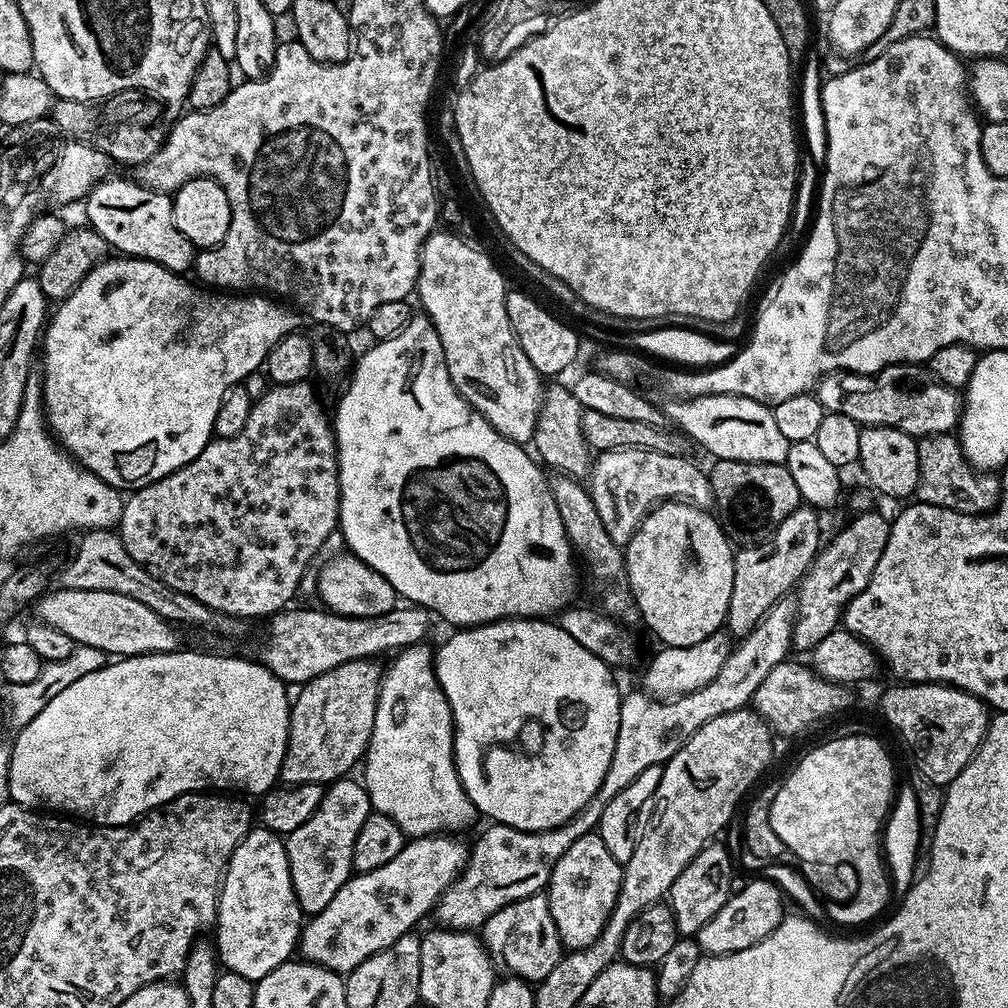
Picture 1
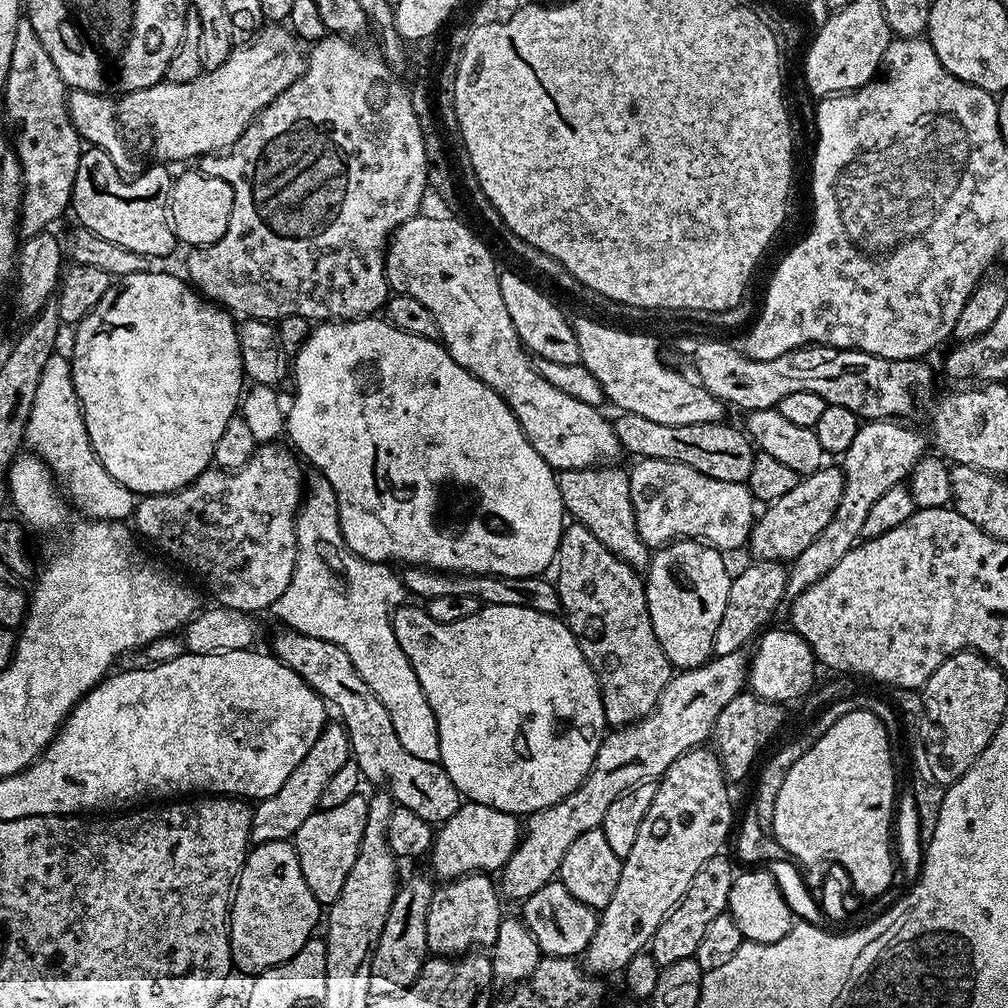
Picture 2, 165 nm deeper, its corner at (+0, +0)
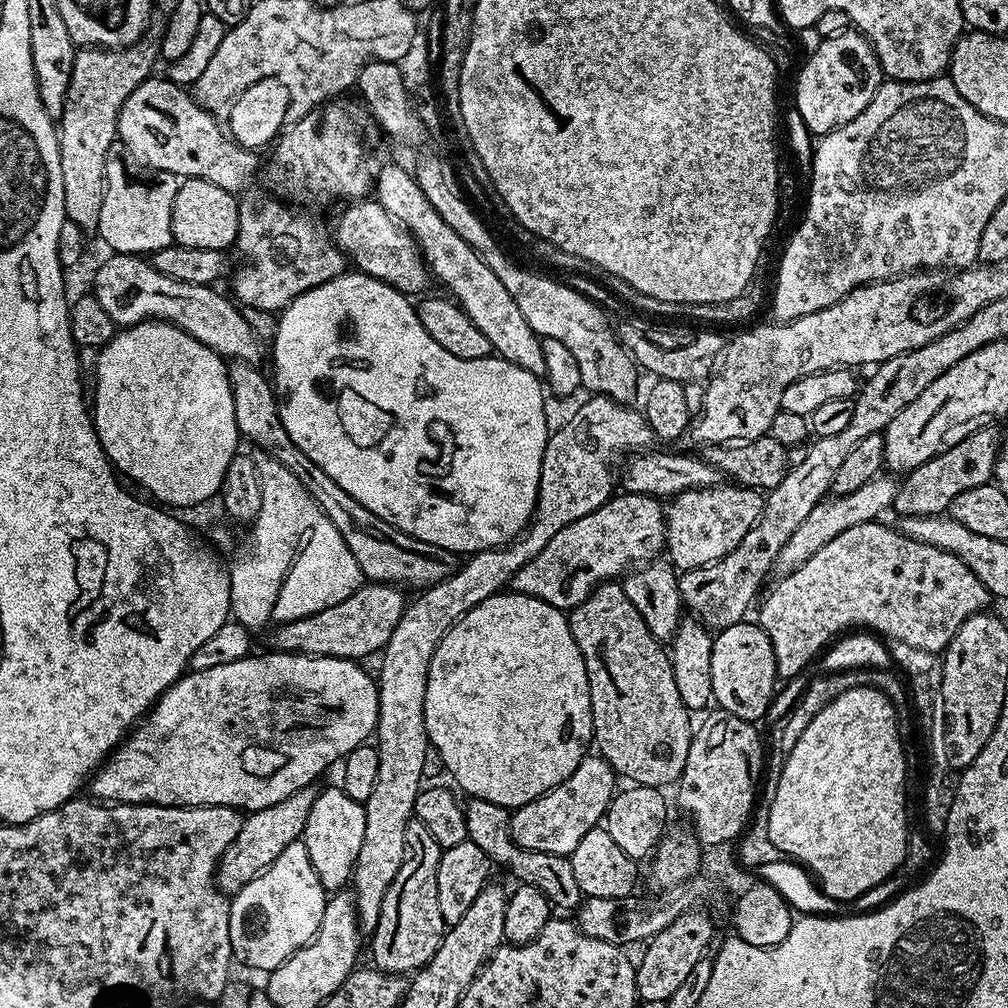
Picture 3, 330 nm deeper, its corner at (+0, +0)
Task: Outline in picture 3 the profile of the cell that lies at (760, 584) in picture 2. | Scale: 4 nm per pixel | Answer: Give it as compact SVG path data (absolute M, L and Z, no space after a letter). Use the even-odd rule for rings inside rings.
M881 474L850 494L821 500L818 506L814 506L814 510L810 510L810 518L806 518L806 522L802 522L802 526L798 526L794 534L790 534L790 540L786 542L786 546L782 546L776 558L775 567L781 568L779 571L784 574L793 572L795 568L802 566L802 562L806 562L806 558L826 546L826 542L838 538L842 530L850 530L850 526L866 524L883 517L880 515L892 508L897 487L897 481L891 475Z

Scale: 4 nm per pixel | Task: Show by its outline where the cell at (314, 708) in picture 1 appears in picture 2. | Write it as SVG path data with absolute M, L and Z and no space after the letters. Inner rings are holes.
M325 723L318 742L314 742L314 746L310 746L310 750L306 754L306 758L302 758L302 762L298 762L298 766L294 766L294 774L290 774L290 778L286 778L286 782L282 782L282 790L270 794L270 798L259 801L252 808L250 840L253 845L278 842L279 840L291 841L296 835L298 826L302 826L302 822L306 822L306 818L310 818L310 814L318 811L322 790L326 790L326 786L330 786L330 778L334 778L334 774L338 774L338 770L342 770L342 766L346 766L346 762L350 759L348 732L344 729L343 723L335 723Z

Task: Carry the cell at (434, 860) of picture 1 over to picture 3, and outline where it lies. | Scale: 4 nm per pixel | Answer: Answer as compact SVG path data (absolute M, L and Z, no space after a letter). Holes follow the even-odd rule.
M598 754L585 756L584 761L562 782L557 788L551 788L546 794L534 798L534 802L526 802L521 808L515 809L510 816L510 831L512 841L518 848L526 850L538 850L542 854L558 854L559 856L571 857L572 851L586 838L588 831L597 827L605 819L609 804L618 791L618 777L612 771L612 767Z

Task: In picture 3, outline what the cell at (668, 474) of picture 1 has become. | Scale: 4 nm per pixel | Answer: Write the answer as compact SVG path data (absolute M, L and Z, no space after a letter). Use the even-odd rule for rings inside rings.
M743 486L686 490L666 504L666 556L677 570L701 568L722 559L755 528L765 497L757 489Z

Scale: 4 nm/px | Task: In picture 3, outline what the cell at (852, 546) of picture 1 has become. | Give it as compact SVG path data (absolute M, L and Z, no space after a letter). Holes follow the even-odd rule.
M979 428L972 430L977 432L964 434L969 436L962 437L960 441L957 439L951 446L945 447L940 455L930 458L899 481L892 508L900 511L901 517L943 516L962 491L982 486L993 479L1002 436L992 428Z

